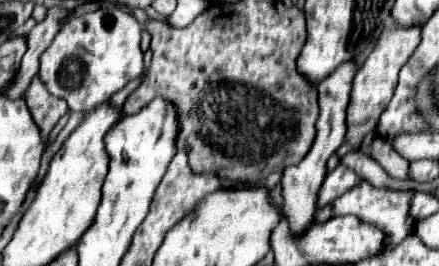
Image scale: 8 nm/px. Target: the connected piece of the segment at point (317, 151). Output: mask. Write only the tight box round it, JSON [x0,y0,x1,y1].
[281,62,357,234]

